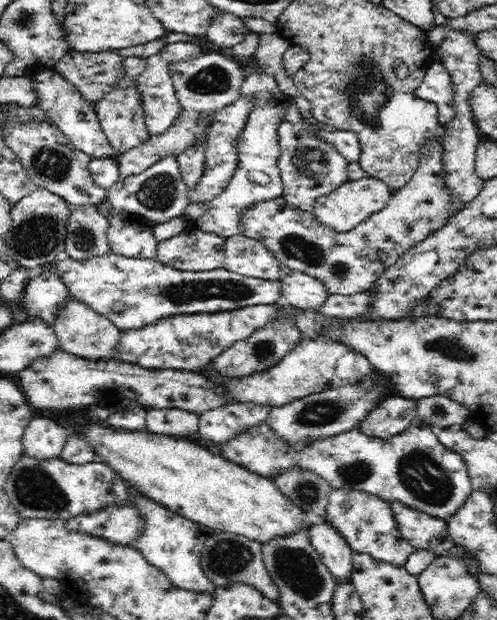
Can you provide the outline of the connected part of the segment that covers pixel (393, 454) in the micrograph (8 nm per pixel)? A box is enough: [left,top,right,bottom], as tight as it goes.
[212,414,472,519]

